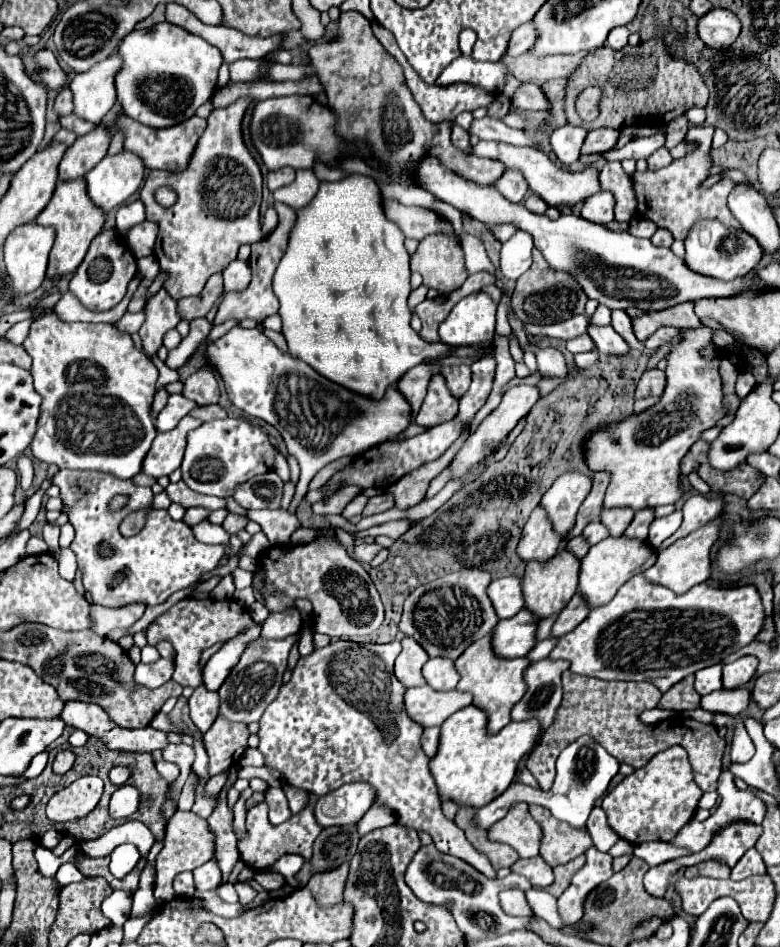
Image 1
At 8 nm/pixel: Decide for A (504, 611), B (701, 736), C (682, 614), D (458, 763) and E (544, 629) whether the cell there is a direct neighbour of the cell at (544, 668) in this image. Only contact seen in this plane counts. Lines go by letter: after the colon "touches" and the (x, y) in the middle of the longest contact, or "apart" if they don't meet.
A: apart
B: touches (559, 703)
C: touches (562, 659)
D: touches (530, 718)
E: apart

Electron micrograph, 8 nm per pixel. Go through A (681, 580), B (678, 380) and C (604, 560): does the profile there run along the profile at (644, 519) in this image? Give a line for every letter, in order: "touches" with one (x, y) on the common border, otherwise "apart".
A: apart
B: touches (645, 506)
C: touches (633, 537)

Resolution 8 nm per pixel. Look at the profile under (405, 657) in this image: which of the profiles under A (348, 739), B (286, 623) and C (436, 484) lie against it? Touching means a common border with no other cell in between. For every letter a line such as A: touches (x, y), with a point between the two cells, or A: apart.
A: touches (394, 667)
B: apart
C: apart

